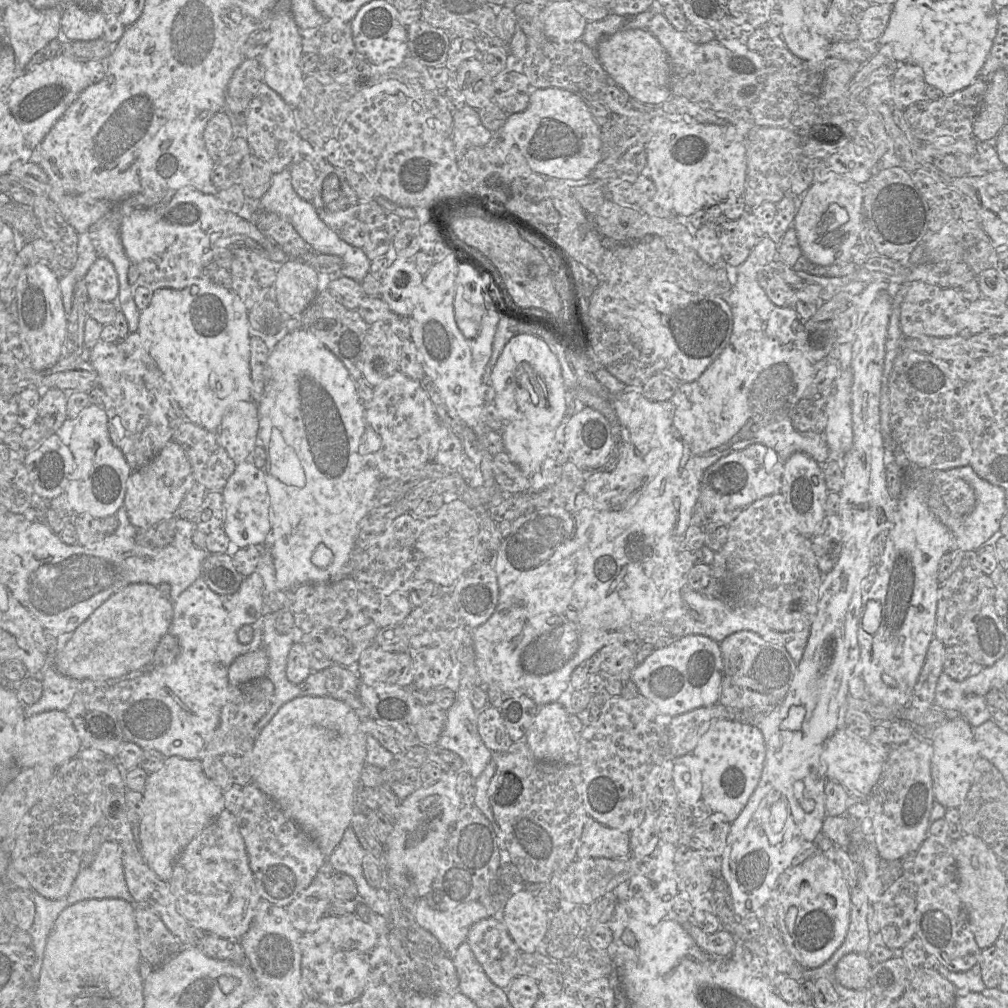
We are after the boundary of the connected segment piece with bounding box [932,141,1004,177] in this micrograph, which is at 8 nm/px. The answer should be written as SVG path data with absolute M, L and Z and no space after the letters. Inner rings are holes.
M978 142L972 155L947 154L933 160L933 165L951 177L981 176L990 171L1004 169L995 146L989 142Z

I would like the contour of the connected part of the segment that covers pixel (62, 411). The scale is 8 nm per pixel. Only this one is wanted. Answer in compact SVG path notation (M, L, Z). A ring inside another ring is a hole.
M58 388L43 389L36 422L55 433L67 419L67 393Z

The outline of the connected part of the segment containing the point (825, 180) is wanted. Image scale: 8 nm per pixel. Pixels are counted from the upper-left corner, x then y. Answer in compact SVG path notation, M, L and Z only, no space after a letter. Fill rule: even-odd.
M843 176L819 177L812 183L801 197L793 222L799 246L808 260L822 266L845 265L852 260L853 248L859 243L864 219L863 197L863 185Z

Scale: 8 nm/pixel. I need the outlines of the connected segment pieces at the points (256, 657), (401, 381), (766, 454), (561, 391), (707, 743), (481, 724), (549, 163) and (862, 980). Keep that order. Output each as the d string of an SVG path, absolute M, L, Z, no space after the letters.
M261 647L253 652L238 656L228 668L228 681L233 687L238 687L253 679L267 675L268 655Z
M397 371L373 387L373 397L365 403L362 444L366 465L389 479L414 477L414 471L429 461L429 442L439 423L422 382Z
M762 444L749 445L721 457L705 469L698 504L704 509L710 522L730 525L756 501L781 493L783 473L784 465L772 449Z
M517 334L513 336L504 346L501 354L499 355L496 364L494 365L491 373L493 387L495 389L494 405L496 406L502 418L502 431L501 436L504 443L504 450L509 454L511 460L528 476L534 474L542 462L548 456L552 449L552 444L555 440L562 440L563 442L563 425L570 418L566 418L566 408L568 406L568 390L564 384L562 377L562 370L559 360L550 346L541 338L535 337L530 334Z
M731 720L713 721L700 736L692 755L699 761L702 801L712 813L732 823L757 788L766 758L766 745L757 726Z
M486 707L478 713L478 731L485 746L493 754L503 754L513 744L499 709Z
M557 87L532 89L528 107L522 112L508 114L505 124L492 133L492 144L496 144L503 152L509 152L515 146L532 171L546 177L583 180L589 177L603 159L601 127L590 112L587 102L578 94Z
M849 953L843 956L835 967L835 979L845 988L861 990L868 988L873 963L861 953Z

